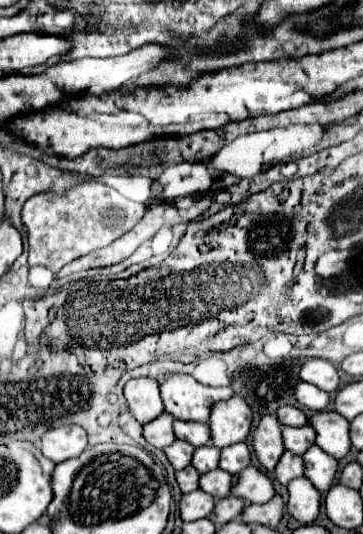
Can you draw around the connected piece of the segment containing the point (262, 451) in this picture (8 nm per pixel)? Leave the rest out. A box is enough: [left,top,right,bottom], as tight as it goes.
[254,415,284,471]

